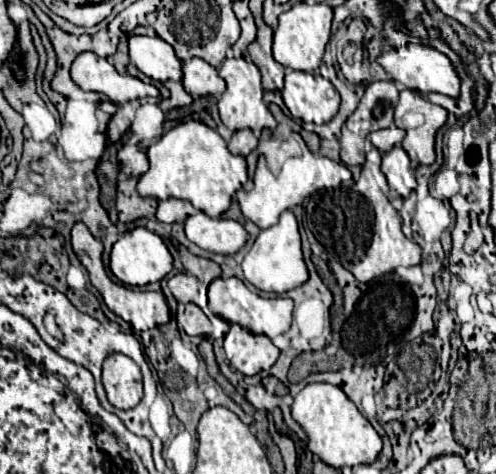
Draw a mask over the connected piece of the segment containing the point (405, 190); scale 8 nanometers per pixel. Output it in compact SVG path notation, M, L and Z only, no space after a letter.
M395 146L393 150L389 150L383 156L381 172L385 174L385 178L389 182L389 188L395 190L397 194L401 194L403 198L407 198L417 186L415 170L411 168L411 160L401 146Z

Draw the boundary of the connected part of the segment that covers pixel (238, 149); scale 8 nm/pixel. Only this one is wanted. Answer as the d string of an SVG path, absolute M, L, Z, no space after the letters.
M245 128L245 130L237 130L233 134L233 138L229 140L229 152L231 154L241 154L241 156L247 156L249 152L253 152L257 148L257 138L255 134Z

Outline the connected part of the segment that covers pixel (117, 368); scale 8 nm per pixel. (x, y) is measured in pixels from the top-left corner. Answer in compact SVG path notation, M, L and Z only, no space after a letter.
M111 354L103 362L103 386L115 408L135 408L143 396L141 370L123 354Z

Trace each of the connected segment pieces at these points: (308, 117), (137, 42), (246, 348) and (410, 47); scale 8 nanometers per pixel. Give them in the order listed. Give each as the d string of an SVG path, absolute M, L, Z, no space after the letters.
M285 72L285 88L281 90L291 116L303 122L325 124L339 110L339 92L319 72Z
M131 36L129 58L145 76L153 80L181 80L183 76L181 60L175 56L173 46L159 36Z
M231 324L231 330L225 336L225 352L229 364L245 376L269 370L279 358L277 346L273 346L267 336L251 334L239 324Z
M407 44L403 48L391 48L377 56L377 62L385 68L385 72L399 84L411 90L419 90L423 94L439 92L451 98L459 98L461 94L461 78L453 68L453 62L439 50L425 44Z

